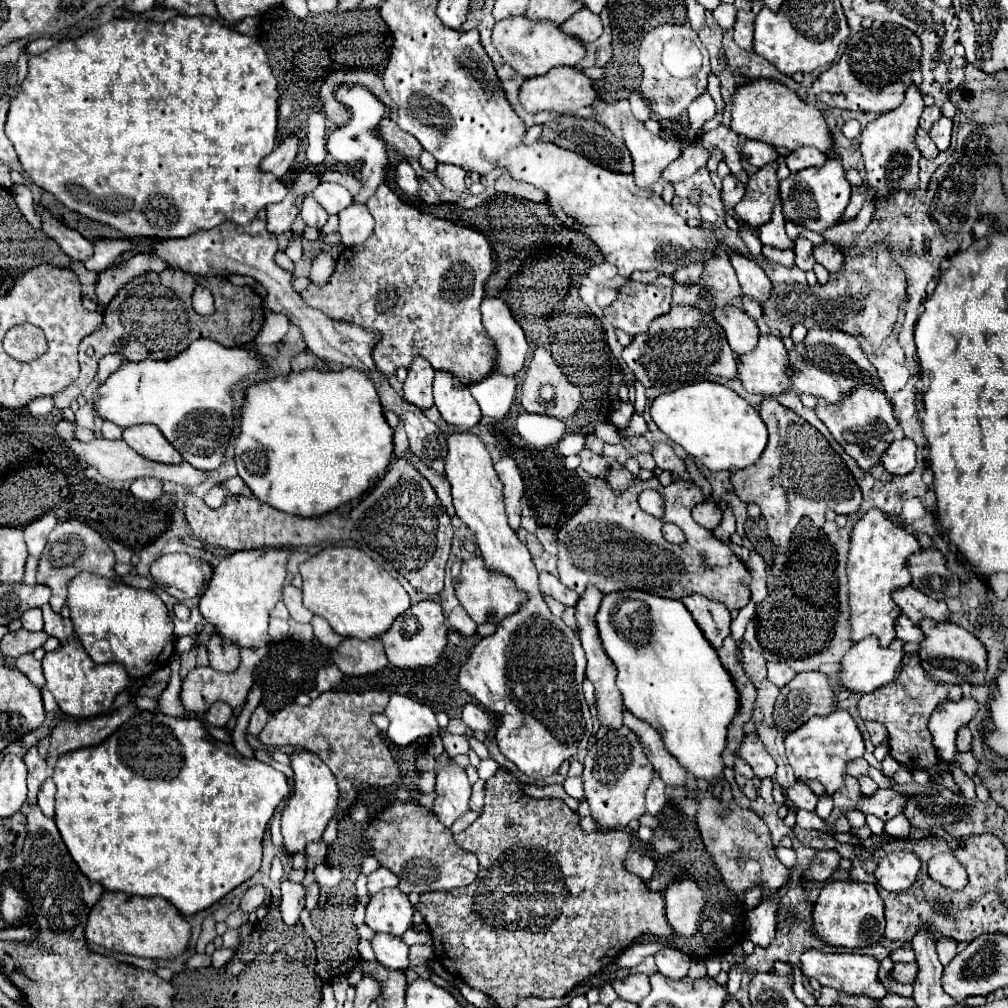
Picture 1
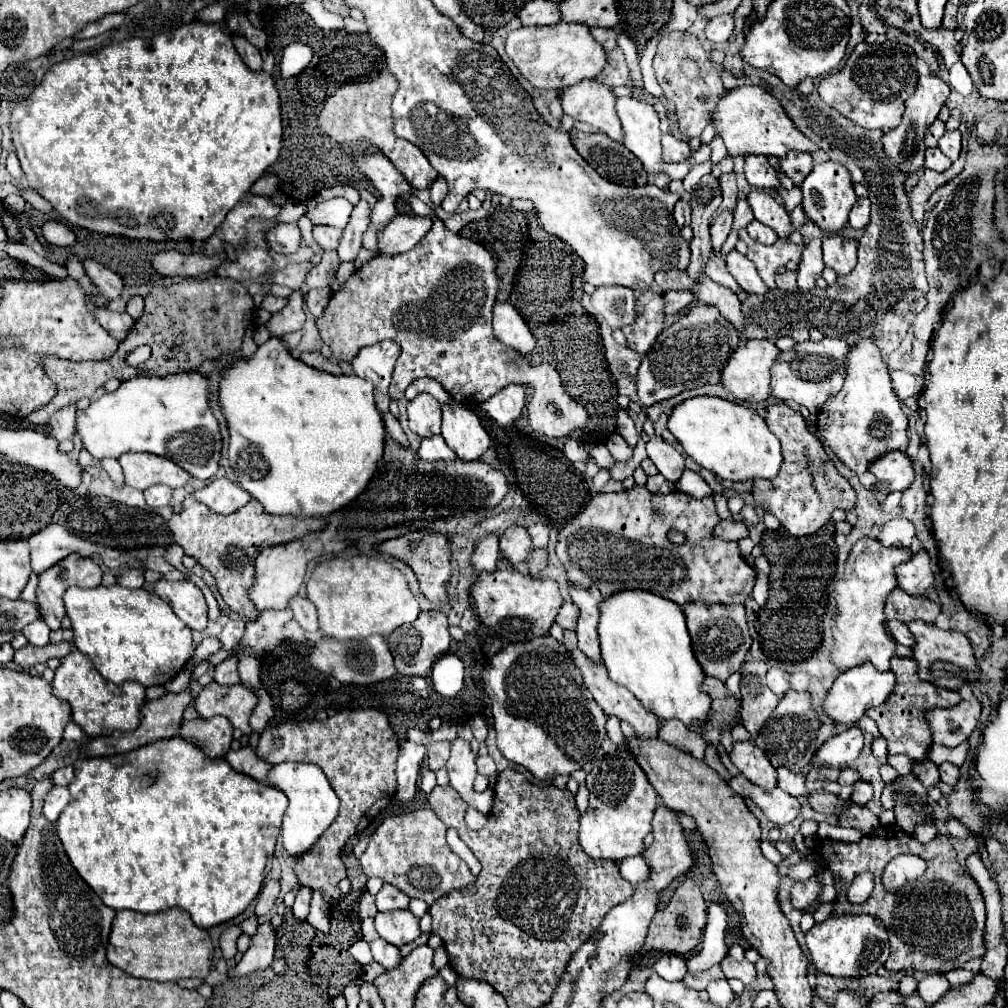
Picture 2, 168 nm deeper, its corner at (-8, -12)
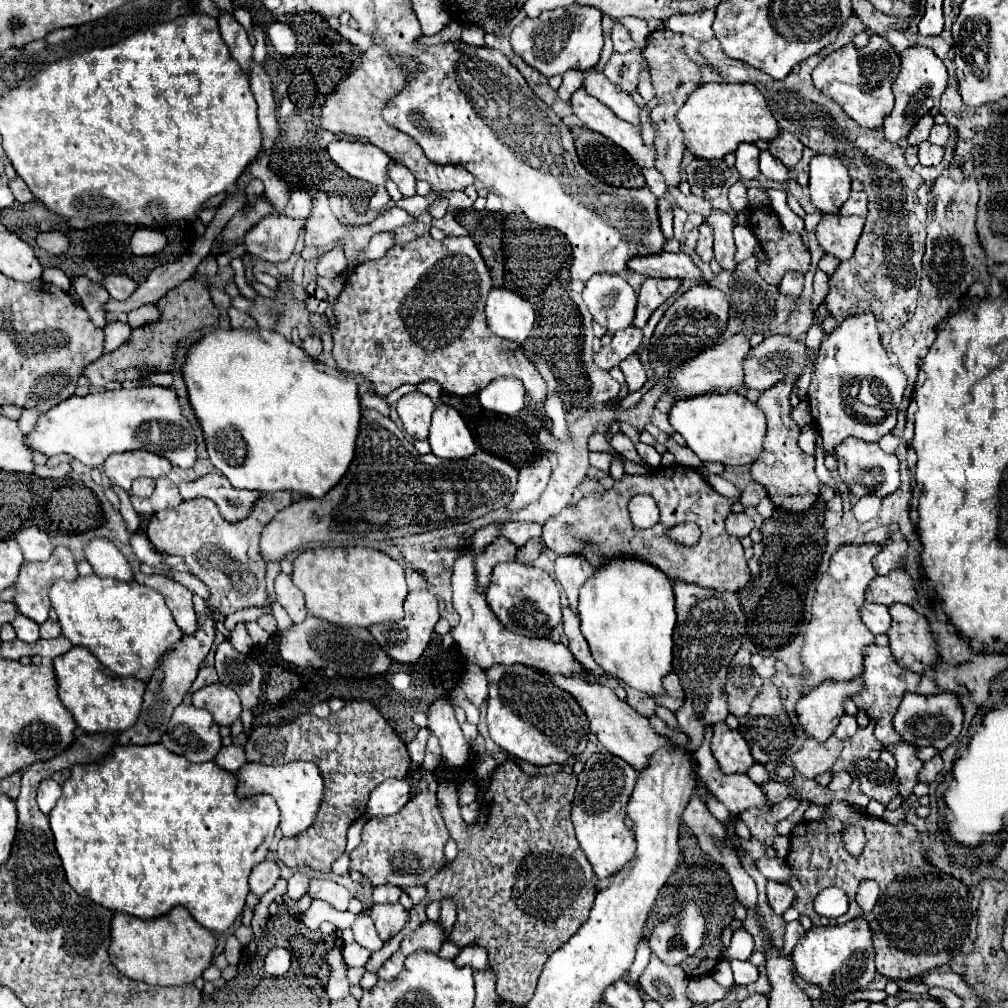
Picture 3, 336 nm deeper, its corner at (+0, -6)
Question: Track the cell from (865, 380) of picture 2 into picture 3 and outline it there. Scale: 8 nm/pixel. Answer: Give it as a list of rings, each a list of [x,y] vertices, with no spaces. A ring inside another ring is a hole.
[[[860,313],[842,321],[830,335],[824,337],[822,347],[816,359],[816,371],[812,375],[812,383],[808,389],[808,405],[810,413],[820,429],[822,447],[826,455],[834,451],[838,443],[846,437],[856,437],[862,441],[878,441],[886,433],[890,433],[897,424],[900,403],[906,387],[906,377],[898,365],[894,365],[888,357],[888,351],[880,343],[880,335],[876,329],[876,317],[872,313]],[[878,339],[878,341],[864,341]],[[868,377],[872,381],[872,391],[880,399],[876,407],[866,409],[852,405],[852,413],[848,413],[848,405],[844,401],[844,389],[852,385],[852,379]]]

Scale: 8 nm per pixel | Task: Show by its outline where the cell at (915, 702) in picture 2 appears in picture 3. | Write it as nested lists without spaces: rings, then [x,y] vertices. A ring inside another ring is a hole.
[[[868,645],[868,649],[864,649],[864,673],[862,673],[862,691],[856,693],[852,699],[858,707],[866,707],[870,717],[876,719],[876,737],[880,743],[888,745],[888,743],[898,743],[902,741],[900,735],[892,729],[892,717],[902,701],[902,695],[906,691],[912,691],[912,693],[920,693],[920,695],[934,695],[938,693],[938,687],[934,683],[932,677],[926,677],[926,675],[918,675],[918,673],[912,673],[912,671],[906,671],[902,669],[896,659],[892,657],[890,649],[888,647],[878,647],[878,645]]]

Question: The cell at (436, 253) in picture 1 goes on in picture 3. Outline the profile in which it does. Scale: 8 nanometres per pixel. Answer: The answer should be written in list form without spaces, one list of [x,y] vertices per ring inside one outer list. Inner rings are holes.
[[[424,235],[402,247],[396,245],[388,249],[382,259],[362,263],[354,269],[340,297],[334,301],[338,321],[336,327],[330,327],[324,315],[312,315],[312,323],[316,329],[332,335],[332,355],[338,363],[338,369],[362,375],[374,385],[374,391],[380,397],[390,395],[404,383],[418,385],[426,379],[438,381],[448,393],[472,395],[482,391],[496,377],[512,375],[524,383],[532,401],[544,401],[546,391],[544,395],[538,395],[540,383],[544,383],[544,379],[528,361],[524,349],[518,343],[500,339],[486,325],[484,303],[490,289],[490,271],[470,237],[446,237],[442,241],[434,241],[430,235]]]

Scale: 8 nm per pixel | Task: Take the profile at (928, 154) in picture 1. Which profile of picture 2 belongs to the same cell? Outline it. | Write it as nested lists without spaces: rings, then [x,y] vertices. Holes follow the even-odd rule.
[[[928,147],[926,149],[924,167],[932,169],[932,171],[946,171],[950,165],[952,165],[952,161],[948,157],[944,157],[944,153],[938,147]]]

